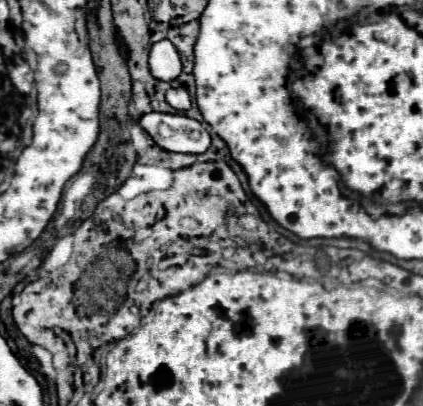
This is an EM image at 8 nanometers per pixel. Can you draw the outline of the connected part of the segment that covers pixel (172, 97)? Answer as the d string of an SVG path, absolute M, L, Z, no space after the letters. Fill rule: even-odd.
M183 86L171 88L171 90L167 92L167 102L169 102L175 110L179 110L179 112L185 112L185 110L191 108L191 96L189 96L189 92L187 92Z

